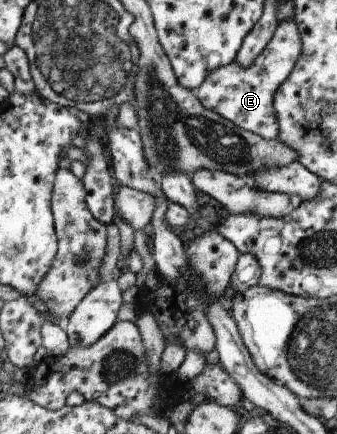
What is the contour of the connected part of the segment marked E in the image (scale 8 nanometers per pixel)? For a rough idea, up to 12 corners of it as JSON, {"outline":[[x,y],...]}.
{"outline":[[294,19],[248,68],[234,61],[200,82],[205,109],[276,139],[272,98],[298,56]]}

